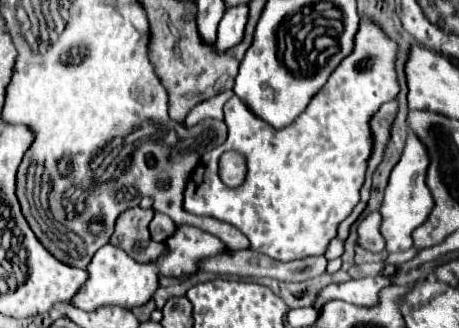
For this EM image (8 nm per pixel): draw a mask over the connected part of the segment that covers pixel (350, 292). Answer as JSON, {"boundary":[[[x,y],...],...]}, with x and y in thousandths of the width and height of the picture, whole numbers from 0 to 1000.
{"boundary":[[[837,841],[758,854],[749,866],[719,866],[688,902],[680,939],[688,951],[697,951],[706,939],[706,927],[728,909],[749,909],[754,921],[776,921],[776,927],[782,921],[782,933],[810,933],[815,915],[824,909],[824,890],[845,866],[850,866],[850,854]]]}

